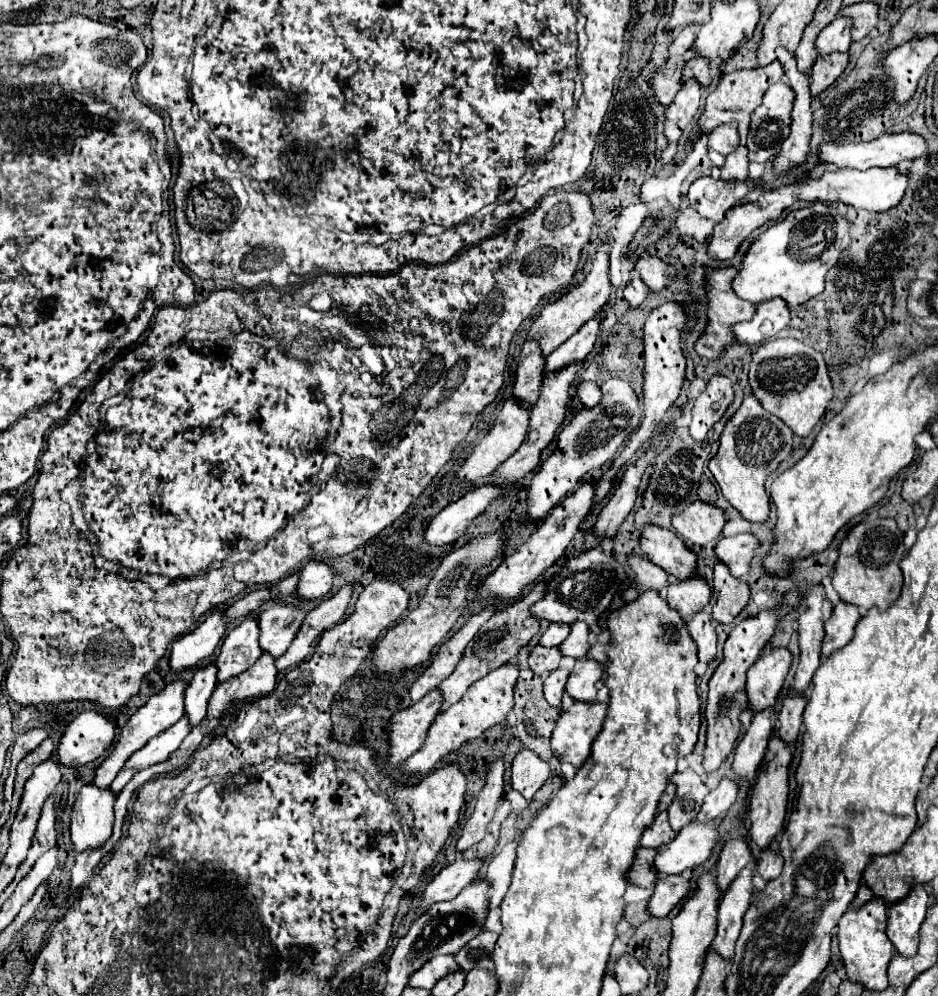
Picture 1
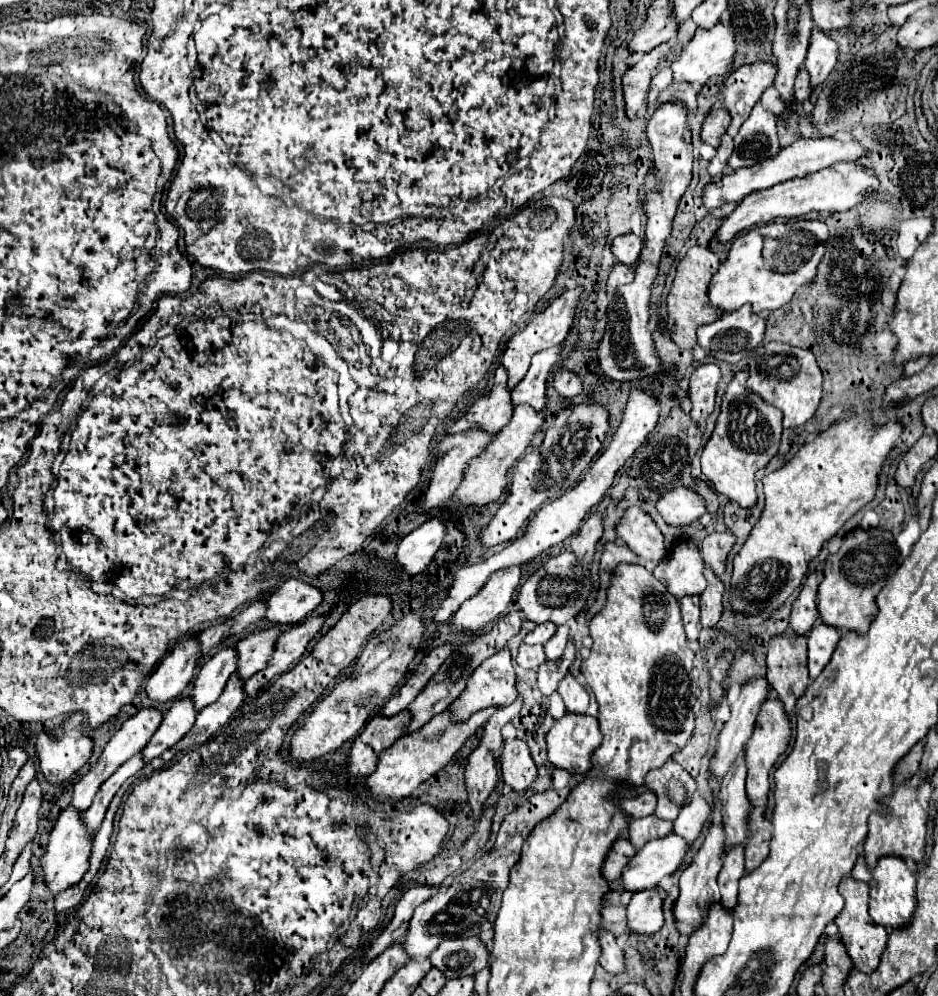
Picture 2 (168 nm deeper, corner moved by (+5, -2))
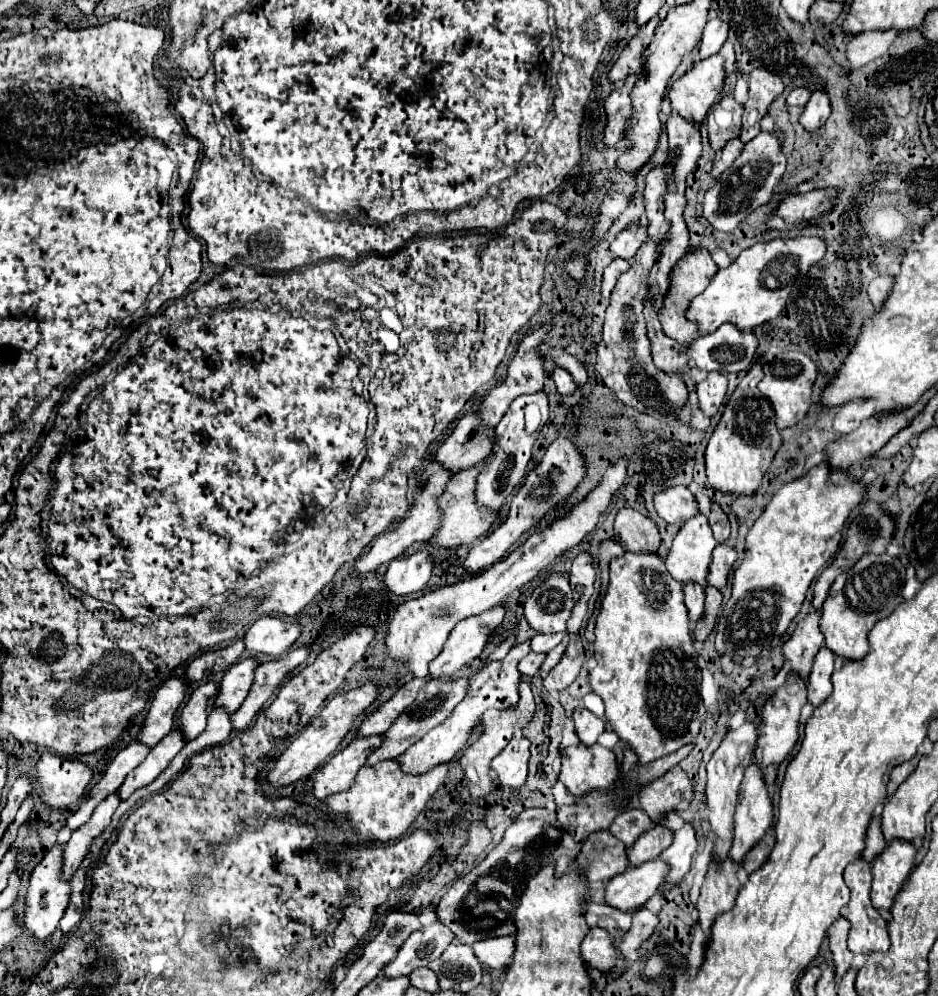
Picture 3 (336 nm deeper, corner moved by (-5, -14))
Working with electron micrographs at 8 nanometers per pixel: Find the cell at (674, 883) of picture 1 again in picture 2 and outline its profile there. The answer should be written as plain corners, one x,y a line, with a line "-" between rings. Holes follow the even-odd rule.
660,888
634,892
634,896
626,908
628,910
628,928
638,934
658,932
664,924
664,918
662,918
664,898
666,898
666,892

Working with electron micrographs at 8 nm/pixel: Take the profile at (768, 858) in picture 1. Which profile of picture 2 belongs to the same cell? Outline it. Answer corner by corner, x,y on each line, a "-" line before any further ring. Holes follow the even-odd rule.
758,830
754,834
754,838
750,838
750,842
746,846
746,870
748,872
756,870
768,858
770,840
772,840
772,834
768,830

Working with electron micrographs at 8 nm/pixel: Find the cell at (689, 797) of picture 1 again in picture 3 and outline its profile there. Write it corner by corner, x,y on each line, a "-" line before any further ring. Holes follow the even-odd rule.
674,766
660,778
640,788
638,804
658,824
660,818
666,812
676,810
676,806
680,806
682,800
692,802
692,796
694,796
692,782
688,780
688,776
680,766

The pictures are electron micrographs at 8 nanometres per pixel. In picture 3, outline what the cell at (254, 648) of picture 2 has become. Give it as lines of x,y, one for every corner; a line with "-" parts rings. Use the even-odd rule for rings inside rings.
240,660
230,666
218,682
218,692
212,702
214,708
224,708
226,714
234,714
248,696
256,666
256,660

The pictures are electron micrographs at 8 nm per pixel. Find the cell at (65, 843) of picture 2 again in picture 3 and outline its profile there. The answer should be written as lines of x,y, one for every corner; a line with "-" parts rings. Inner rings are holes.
56,844
50,848
50,852
44,856
44,860
32,870
30,874
30,886
26,892
26,910
24,916
20,920
20,926
34,938
38,940
46,940
56,928
58,922
68,906
68,896
70,896
70,886
68,882
60,882
60,870
62,870
62,852
64,852
64,844

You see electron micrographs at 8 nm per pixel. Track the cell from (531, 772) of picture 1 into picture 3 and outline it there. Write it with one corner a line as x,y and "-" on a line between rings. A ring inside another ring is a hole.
512,738
508,746
492,760
490,768
496,772
502,786
520,788
528,776
530,742
526,738

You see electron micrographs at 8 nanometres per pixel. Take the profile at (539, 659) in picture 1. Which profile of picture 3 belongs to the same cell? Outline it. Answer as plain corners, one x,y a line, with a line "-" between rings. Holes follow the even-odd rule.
530,652
526,658
520,660
518,664
518,670
520,674
526,674
526,676
534,676
538,670
540,670
540,664
544,662
546,654
536,654
536,652

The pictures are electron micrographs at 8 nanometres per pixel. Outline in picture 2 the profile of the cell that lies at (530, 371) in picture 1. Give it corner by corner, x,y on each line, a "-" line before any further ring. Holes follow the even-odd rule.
498,366
494,372
492,392
476,400
472,408
468,410
468,414
448,428
448,434
462,432
476,424
482,426
484,430
500,432
510,422
512,412
514,412
514,404
512,404
512,396
508,388
508,370
504,366

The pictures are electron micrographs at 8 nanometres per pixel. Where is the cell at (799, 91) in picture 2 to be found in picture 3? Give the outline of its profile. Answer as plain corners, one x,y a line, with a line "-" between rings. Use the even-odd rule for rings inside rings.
794,88
790,94
788,94
788,104
790,106
806,106
806,102
808,102
808,98
810,98
810,92
806,90
806,88

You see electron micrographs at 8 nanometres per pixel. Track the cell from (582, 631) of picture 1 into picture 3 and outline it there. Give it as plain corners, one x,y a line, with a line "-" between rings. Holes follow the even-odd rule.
562,642
562,646
556,646
554,650
550,650
550,652
546,654
544,664
540,666
540,674
546,674
548,670
552,670
552,666
556,666
556,662
560,662
560,658
562,658
564,650
566,650
566,644
564,644
564,642

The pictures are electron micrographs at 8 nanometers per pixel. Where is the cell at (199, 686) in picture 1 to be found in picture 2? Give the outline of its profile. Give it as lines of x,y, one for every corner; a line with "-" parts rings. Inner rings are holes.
186,696
182,700
174,700
172,708
164,714
162,726
156,730
150,744
142,750
146,762
160,756
162,752
166,752
176,742
180,742
186,736
186,732
194,726
196,714
198,712
194,710
192,696

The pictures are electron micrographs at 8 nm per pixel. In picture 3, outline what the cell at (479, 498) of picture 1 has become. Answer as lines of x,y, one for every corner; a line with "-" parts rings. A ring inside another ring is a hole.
416,552
410,558
396,558
384,574
384,586
394,596
420,592
432,574
432,558
426,552

